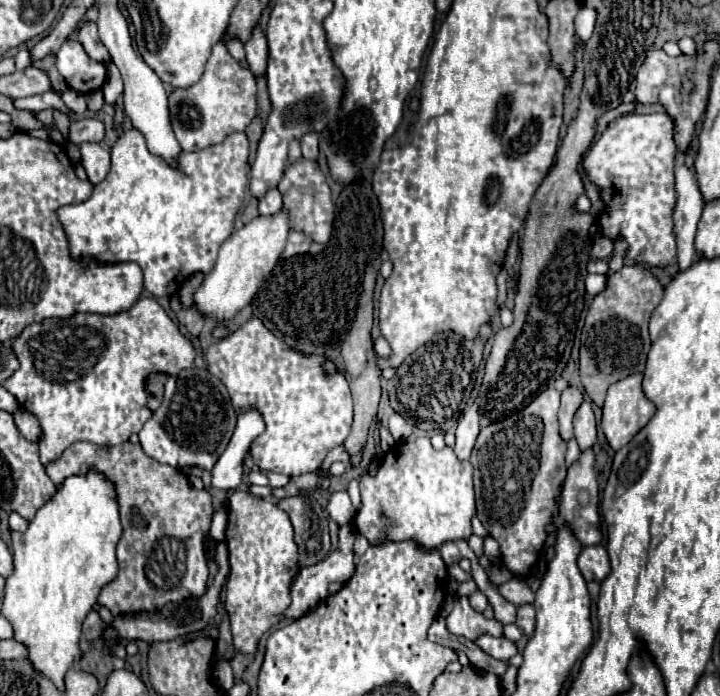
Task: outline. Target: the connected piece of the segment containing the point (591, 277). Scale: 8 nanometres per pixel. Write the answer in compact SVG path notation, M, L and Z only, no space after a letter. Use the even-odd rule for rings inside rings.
M589 274L585 279L585 290L589 295L596 296L601 293L601 289L605 289L607 276L599 274Z

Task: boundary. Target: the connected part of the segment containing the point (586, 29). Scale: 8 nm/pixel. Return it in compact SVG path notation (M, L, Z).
M583 5L581 11L579 11L579 15L577 15L577 19L575 19L577 35L583 41L587 41L591 37L591 33L593 33L593 27L595 27L595 13L593 13L593 9L589 9L589 7Z

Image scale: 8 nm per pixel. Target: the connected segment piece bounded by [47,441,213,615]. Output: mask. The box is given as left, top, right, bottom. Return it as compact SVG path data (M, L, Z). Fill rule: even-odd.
M79 441L77 445L71 445L61 461L49 463L47 473L51 481L61 487L63 481L71 475L85 475L89 469L99 471L105 479L109 479L117 491L117 503L119 503L119 517L123 525L123 535L117 543L117 561L119 561L119 573L117 577L107 583L101 593L99 593L99 605L107 607L113 615L133 615L133 613L143 613L143 611L155 611L163 607L169 601L181 601L185 597L199 597L205 593L205 583L209 577L207 569L207 559L203 553L203 539L209 535L211 527L211 495L201 489L197 491L195 487L189 485L187 477L171 467L153 461L151 457L145 457L143 449L139 445L117 445L117 447L97 447L89 445L85 441Z

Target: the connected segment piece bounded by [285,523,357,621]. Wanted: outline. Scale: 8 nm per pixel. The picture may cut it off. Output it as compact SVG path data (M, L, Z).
M349 523L349 525L343 525L343 527L341 527L339 535L341 535L341 547L339 547L337 551L329 553L329 557L327 557L325 561L321 561L321 563L317 563L317 565L313 565L313 567L301 569L301 573L295 577L293 587L291 587L293 603L291 603L291 607L287 609L287 613L285 613L289 621L303 617L303 615L309 613L311 609L315 609L321 601L325 601L325 599L327 599L327 587L329 587L331 581L345 583L345 581L349 581L349 577L353 577L353 573L355 573L353 541L355 541L355 537L357 537L357 531L355 531L355 527Z

